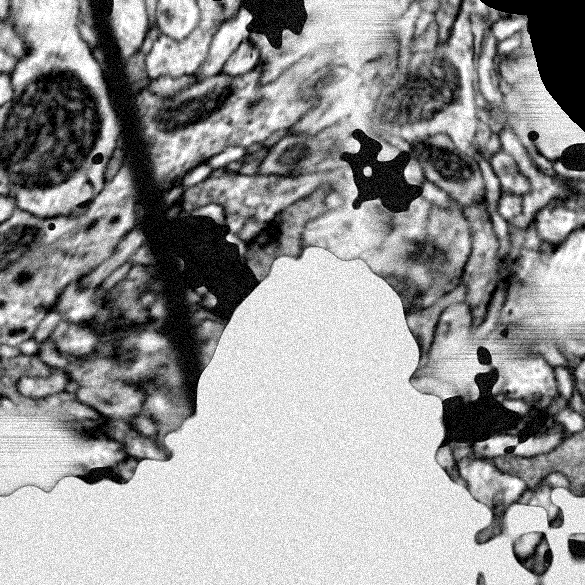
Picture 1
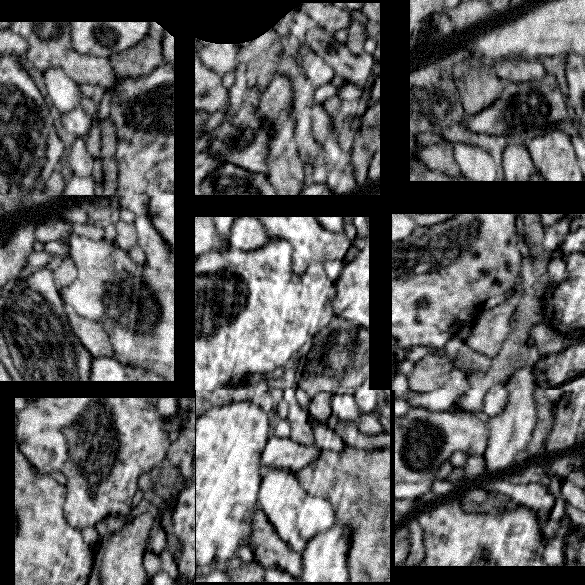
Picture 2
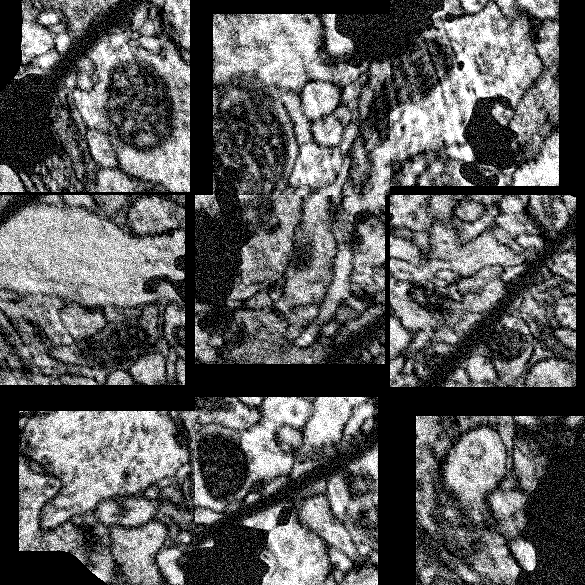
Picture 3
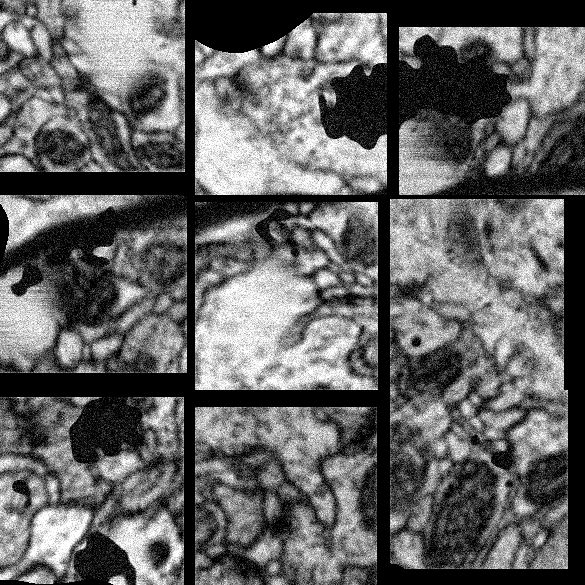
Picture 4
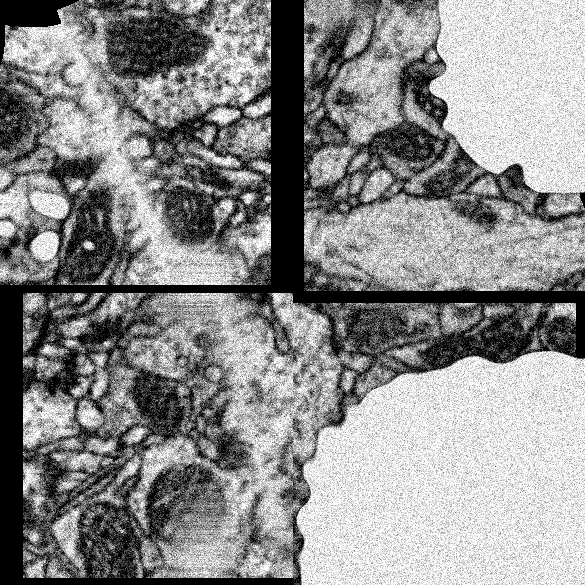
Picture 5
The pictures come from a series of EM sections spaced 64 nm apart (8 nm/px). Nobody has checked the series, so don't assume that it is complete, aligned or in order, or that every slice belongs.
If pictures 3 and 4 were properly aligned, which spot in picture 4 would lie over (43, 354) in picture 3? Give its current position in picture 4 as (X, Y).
(139, 294)

